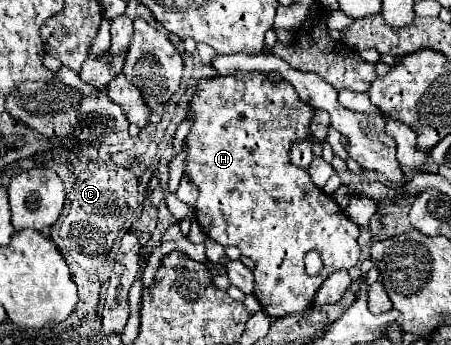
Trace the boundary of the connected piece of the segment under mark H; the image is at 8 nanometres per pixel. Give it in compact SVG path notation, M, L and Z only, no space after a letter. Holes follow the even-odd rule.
M234 74L234 76L214 76L214 78L208 78L208 80L200 80L198 82L198 90L194 92L192 100L190 100L190 120L192 120L192 126L190 126L190 132L186 136L186 144L188 144L188 154L186 154L186 162L184 162L184 176L198 188L198 204L196 204L196 220L198 224L202 226L202 230L216 242L220 242L222 246L236 246L242 256L248 256L254 260L254 296L256 300L260 302L262 310L270 316L270 318L282 318L286 314L292 314L292 312L304 312L308 310L308 306L312 304L314 300L314 294L316 290L320 288L320 284L336 270L350 270L352 266L358 264L358 256L360 256L360 246L358 246L358 226L344 214L344 210L328 196L324 194L320 188L316 188L308 176L306 170L298 168L292 164L290 160L290 150L294 146L294 142L304 142L304 124L310 126L312 122L312 116L314 116L314 108L310 104L302 104L302 100L296 96L296 90L294 87L286 82L280 81L268 82L268 78L264 74ZM310 250L316 250L324 262L324 270L316 276L308 276L306 274L306 268L304 268L304 256L310 252Z

